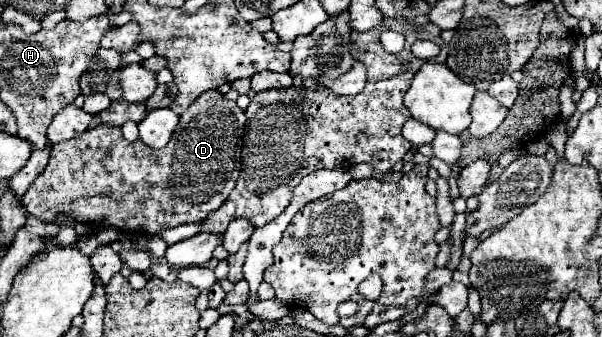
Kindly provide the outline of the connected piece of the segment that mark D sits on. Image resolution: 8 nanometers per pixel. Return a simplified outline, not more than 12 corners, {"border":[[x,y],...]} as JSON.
{"border":[[205,91],[171,141],[99,125],[21,197],[139,235],[203,221],[241,173],[245,113]]}

